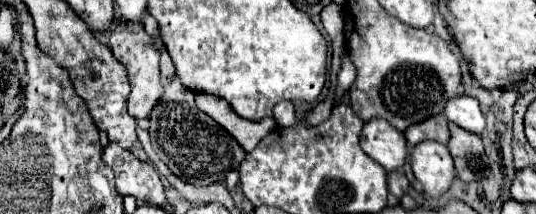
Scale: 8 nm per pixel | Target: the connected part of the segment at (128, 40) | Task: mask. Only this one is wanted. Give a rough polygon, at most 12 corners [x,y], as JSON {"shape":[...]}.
{"shape":[[113,24],[109,46],[131,82],[129,114],[163,98],[159,52],[143,26]]}

